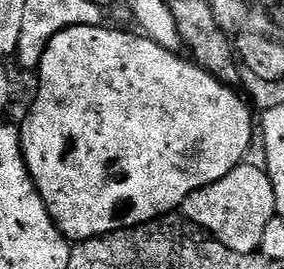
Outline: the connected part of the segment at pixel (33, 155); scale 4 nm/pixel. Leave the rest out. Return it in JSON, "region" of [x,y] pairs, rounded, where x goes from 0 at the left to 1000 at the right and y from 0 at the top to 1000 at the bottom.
{"region":[[[257,97],[215,112],[215,126],[173,152],[130,257],[137,331],[123,342],[123,375],[113,379],[81,461],[74,457],[81,584],[102,647],[173,781],[183,825],[250,900],[335,892],[345,877],[377,877],[430,848],[465,848],[606,799],[620,781],[641,777],[665,721],[732,699],[750,677],[792,662],[792,647],[806,647],[835,613],[859,606],[873,591],[870,561],[884,550],[884,502],[894,509],[905,491],[901,450],[884,450],[887,390],[831,331],[782,312],[761,283],[704,253],[655,204],[581,186],[511,130],[472,134],[461,119],[415,119],[405,104],[377,100]]]}

